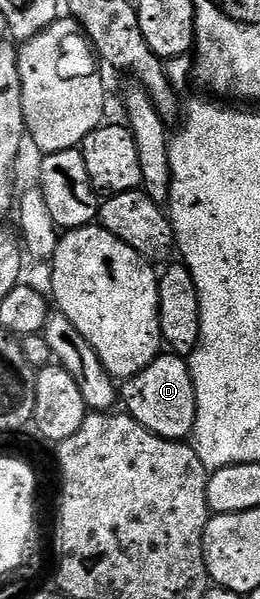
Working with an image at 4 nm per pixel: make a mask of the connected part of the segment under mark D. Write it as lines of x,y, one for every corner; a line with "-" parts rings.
173,351
159,353
144,371
121,382
120,401
125,412
134,417
136,423
148,427
148,431
169,441
186,441
196,423
196,387
192,383
189,360

